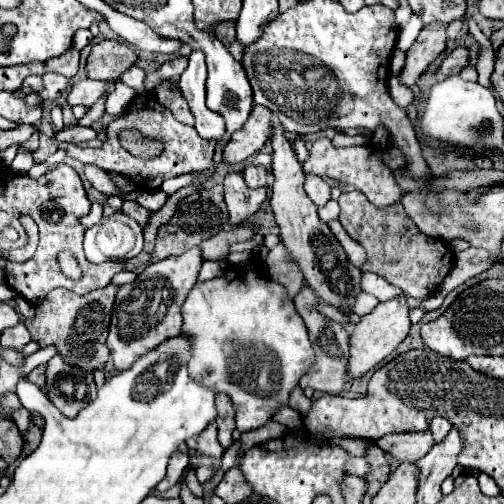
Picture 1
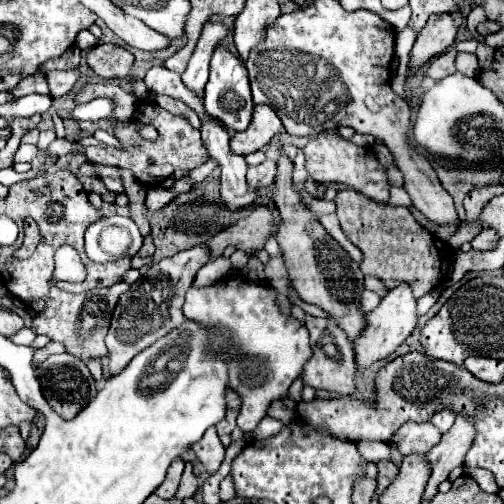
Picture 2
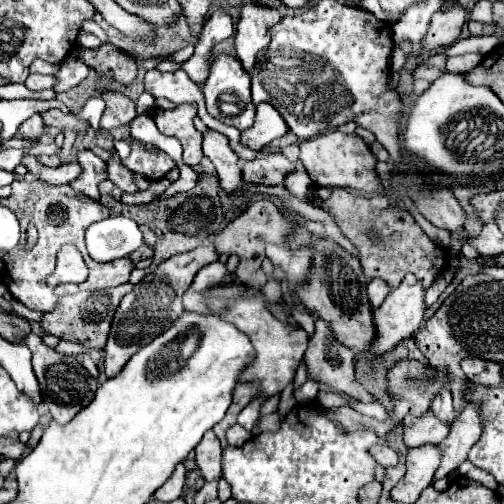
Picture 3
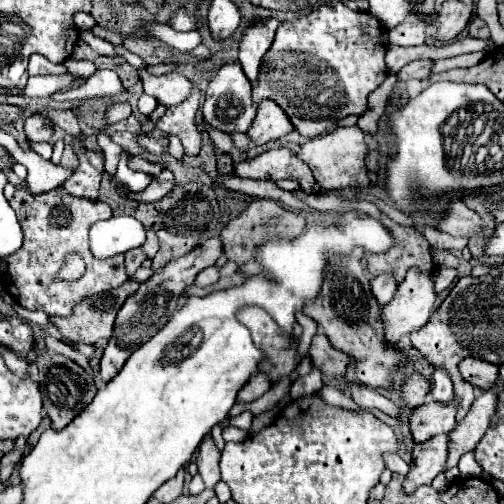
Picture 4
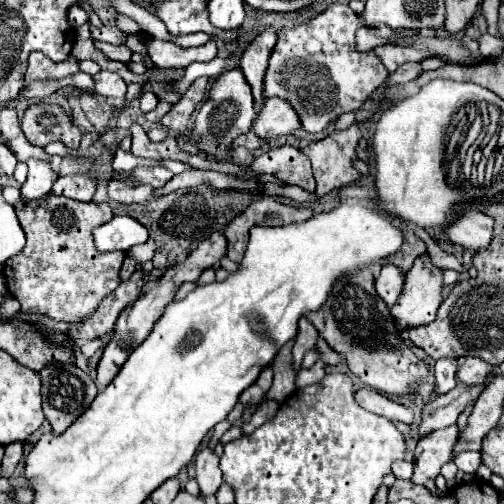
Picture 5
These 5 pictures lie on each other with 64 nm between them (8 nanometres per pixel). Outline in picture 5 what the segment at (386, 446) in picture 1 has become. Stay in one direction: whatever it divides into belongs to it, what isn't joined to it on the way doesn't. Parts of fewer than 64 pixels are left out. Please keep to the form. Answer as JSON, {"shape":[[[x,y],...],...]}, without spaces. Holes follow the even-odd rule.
{"shape":[[[456,386],[448,396],[434,396],[430,402],[422,406],[422,418],[418,424],[420,438],[428,436],[434,430],[448,428],[456,424],[458,414],[464,410],[464,406],[480,396],[484,386]]]}

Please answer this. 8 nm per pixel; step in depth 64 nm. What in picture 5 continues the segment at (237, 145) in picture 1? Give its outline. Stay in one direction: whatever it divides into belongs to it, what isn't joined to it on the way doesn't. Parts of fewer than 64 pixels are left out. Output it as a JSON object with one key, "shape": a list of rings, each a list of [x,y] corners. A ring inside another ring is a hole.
{"shape":[[[266,98],[262,110],[252,124],[252,130],[262,140],[288,136],[296,128],[300,128],[296,112],[292,112],[292,106],[288,106],[288,102],[280,98]]]}

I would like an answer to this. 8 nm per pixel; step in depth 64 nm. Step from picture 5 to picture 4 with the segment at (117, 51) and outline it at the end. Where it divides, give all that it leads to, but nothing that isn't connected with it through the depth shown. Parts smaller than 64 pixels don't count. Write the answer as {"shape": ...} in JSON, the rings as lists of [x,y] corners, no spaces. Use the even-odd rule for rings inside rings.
{"shape":[[[82,32],[82,34],[80,34],[80,40],[84,40],[92,50],[96,50],[96,52],[100,52],[100,54],[116,54],[116,50],[112,48],[110,42],[94,36],[92,32]]]}

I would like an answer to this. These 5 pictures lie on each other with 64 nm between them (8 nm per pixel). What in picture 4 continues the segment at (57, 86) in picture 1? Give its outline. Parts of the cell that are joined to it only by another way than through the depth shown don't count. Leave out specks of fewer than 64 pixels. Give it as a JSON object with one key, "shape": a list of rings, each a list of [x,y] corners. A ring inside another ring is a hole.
{"shape":[[[68,58],[64,66],[66,66],[66,72],[74,78],[90,78],[96,72],[96,66],[92,66],[92,62],[80,62],[74,58]]]}

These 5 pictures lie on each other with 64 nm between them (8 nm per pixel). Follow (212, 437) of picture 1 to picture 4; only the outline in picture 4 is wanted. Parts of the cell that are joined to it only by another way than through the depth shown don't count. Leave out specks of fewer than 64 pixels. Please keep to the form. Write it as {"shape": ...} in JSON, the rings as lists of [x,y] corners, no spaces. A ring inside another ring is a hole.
{"shape":[[[204,436],[198,452],[196,452],[196,464],[198,464],[198,472],[206,484],[206,488],[214,488],[216,482],[220,480],[220,450],[216,448],[212,436]]]}

